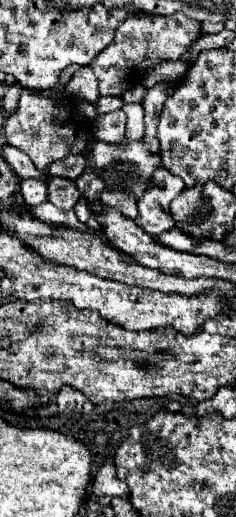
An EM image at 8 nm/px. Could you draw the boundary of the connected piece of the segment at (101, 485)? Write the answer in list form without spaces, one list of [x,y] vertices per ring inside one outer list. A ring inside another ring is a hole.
[[[114,459],[106,461],[100,467],[100,471],[96,473],[96,477],[94,477],[94,495],[98,495],[98,497],[108,495],[108,497],[128,499],[128,487],[124,485],[124,481],[120,481],[116,477],[116,463],[114,463]]]

